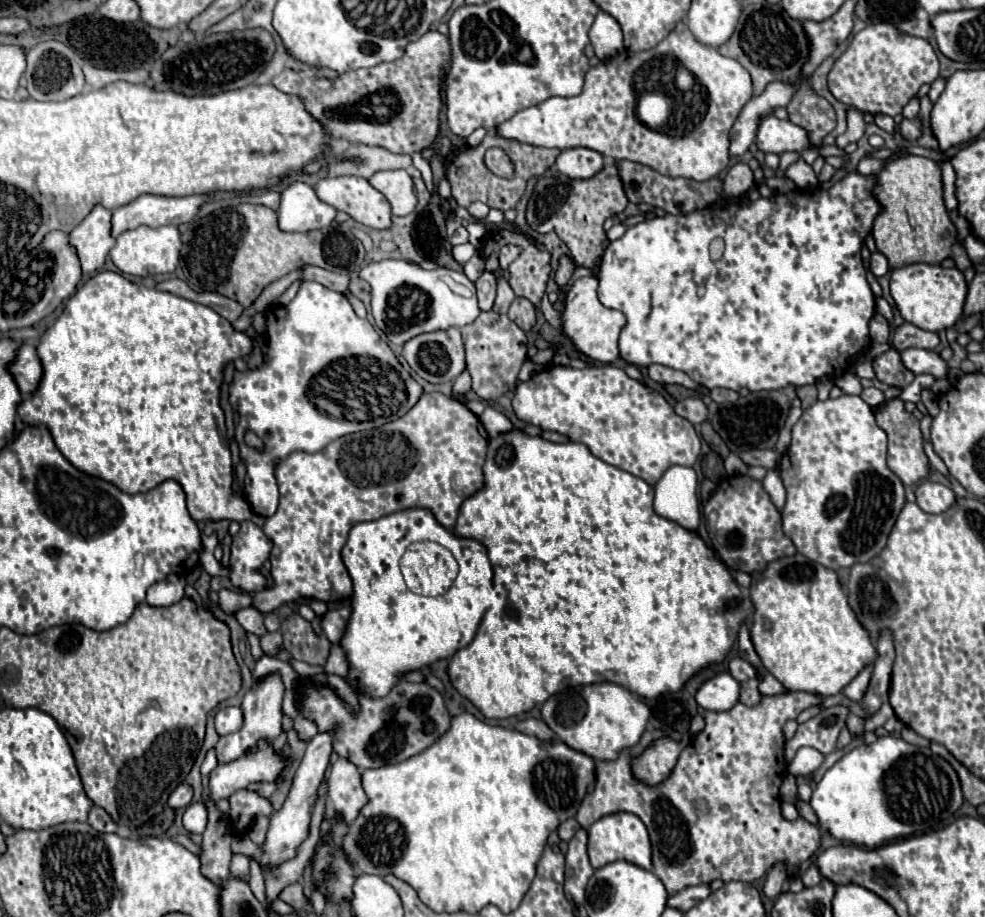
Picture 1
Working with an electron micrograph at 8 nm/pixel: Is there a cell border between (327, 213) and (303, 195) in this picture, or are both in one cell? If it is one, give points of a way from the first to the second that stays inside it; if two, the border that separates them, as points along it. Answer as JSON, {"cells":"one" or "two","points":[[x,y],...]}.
{"cells":"one","points":[[314,205]]}

